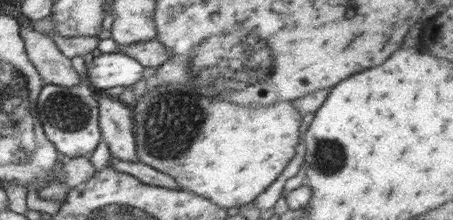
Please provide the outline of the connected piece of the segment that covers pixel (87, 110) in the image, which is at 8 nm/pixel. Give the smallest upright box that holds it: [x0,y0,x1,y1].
[37,81,103,159]

